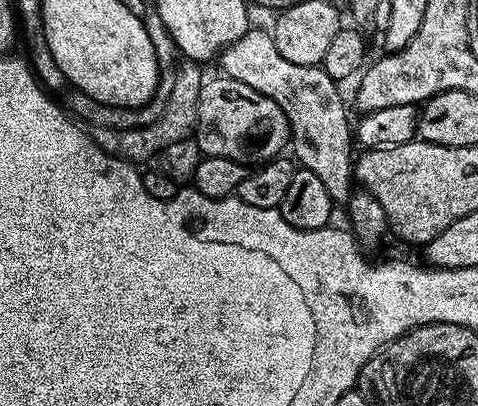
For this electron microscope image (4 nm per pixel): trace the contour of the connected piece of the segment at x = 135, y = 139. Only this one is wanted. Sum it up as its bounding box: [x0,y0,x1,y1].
[88,59,204,166]

